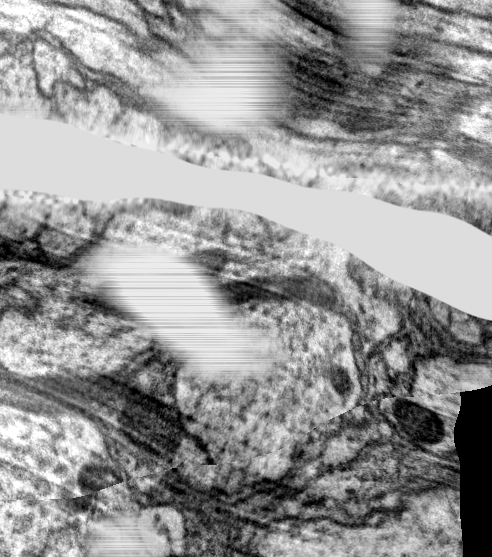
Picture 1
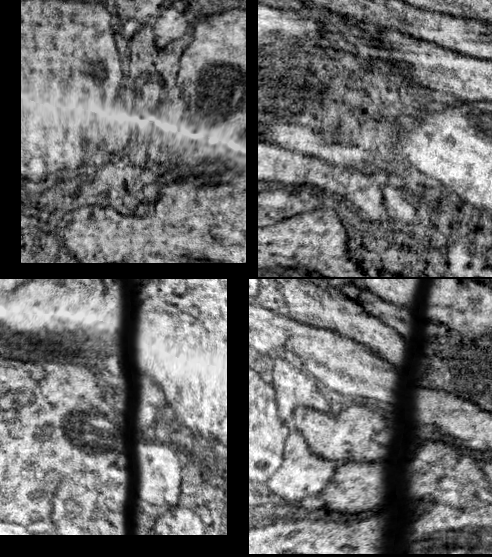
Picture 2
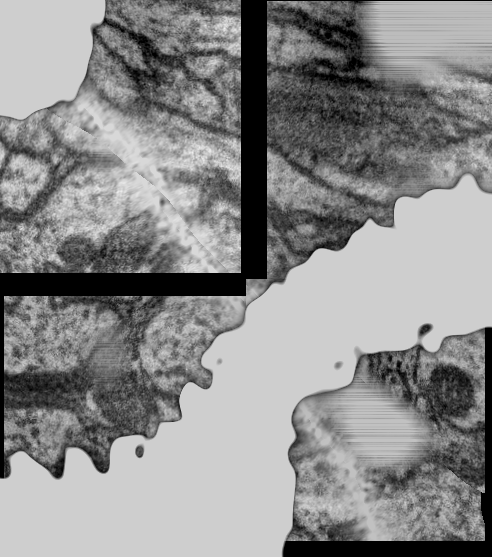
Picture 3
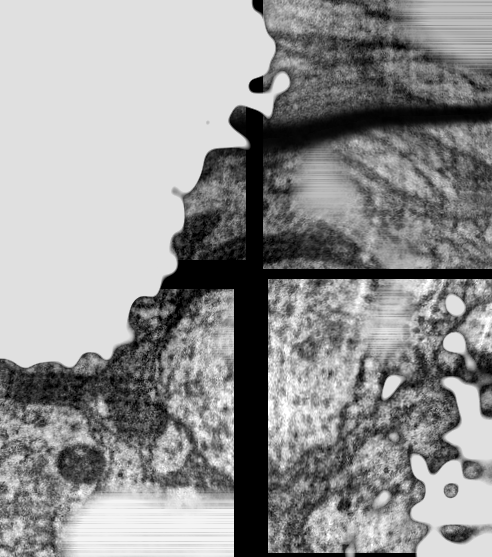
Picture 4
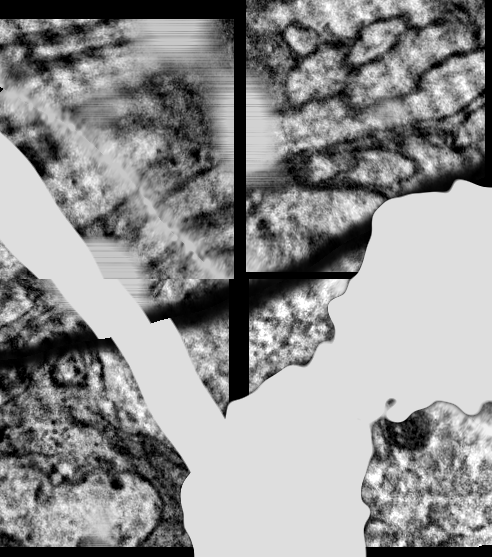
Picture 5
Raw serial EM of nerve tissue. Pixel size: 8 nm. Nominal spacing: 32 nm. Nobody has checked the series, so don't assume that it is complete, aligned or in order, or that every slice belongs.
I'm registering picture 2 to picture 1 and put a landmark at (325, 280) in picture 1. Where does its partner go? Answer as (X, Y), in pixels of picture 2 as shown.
(316, 267)

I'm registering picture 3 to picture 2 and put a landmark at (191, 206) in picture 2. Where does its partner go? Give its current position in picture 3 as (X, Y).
(440, 484)

